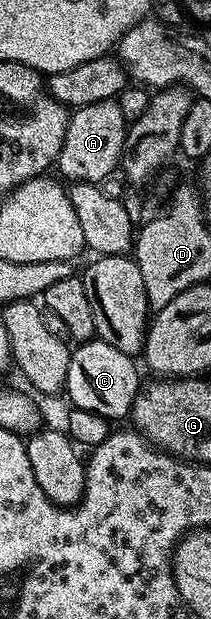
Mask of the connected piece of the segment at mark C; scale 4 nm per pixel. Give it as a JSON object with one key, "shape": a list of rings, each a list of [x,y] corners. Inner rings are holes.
{"shape":[[[98,338],[84,340],[72,351],[65,396],[72,400],[70,403],[74,407],[93,410],[93,414],[101,414],[112,422],[118,422],[122,416],[130,417],[135,395],[141,387],[135,363],[132,357],[121,354],[117,346],[109,346],[109,342]]]}

